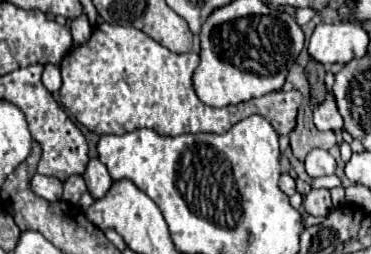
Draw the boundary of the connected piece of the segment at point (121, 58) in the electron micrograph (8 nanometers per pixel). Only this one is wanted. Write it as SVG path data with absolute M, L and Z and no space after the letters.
M105 22L93 30L85 44L75 46L63 58L63 86L59 90L59 98L77 122L99 136L125 134L137 128L153 128L161 136L199 132L221 134L229 130L229 120L233 126L251 114L265 116L279 136L291 134L301 106L301 94L297 90L277 90L235 106L211 108L203 104L193 90L193 72L199 62L199 57L187 57L187 54L167 50L137 28Z

